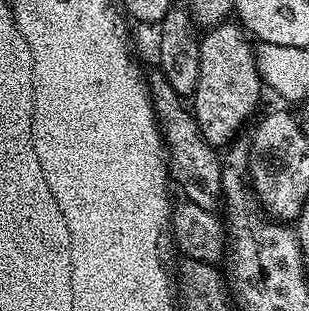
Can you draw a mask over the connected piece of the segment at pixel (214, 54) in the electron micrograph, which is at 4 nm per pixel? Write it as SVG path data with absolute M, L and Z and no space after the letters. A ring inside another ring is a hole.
M223 20L209 32L202 33L200 46L199 82L191 97L191 111L199 130L208 144L225 146L252 112L263 89L261 71L257 69L256 53L249 44L248 33L240 23Z

